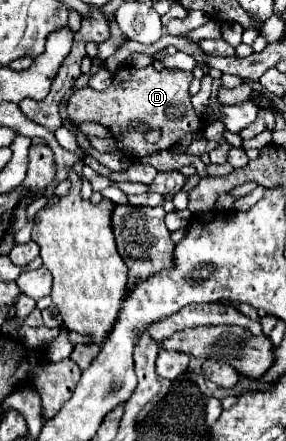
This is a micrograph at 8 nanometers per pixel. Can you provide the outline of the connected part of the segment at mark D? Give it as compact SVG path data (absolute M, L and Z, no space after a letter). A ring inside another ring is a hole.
M124 65L114 73L112 85L106 91L96 91L88 85L74 91L74 95L68 99L68 115L76 125L80 125L82 121L98 121L106 125L114 137L122 139L128 157L142 159L162 149L172 149L186 135L194 135L200 131L202 119L196 115L190 101L192 99L188 91L190 81L192 81L190 71L178 69L156 71L152 65L144 69ZM152 129L160 129L162 137L158 143L150 145L146 141L146 133Z

